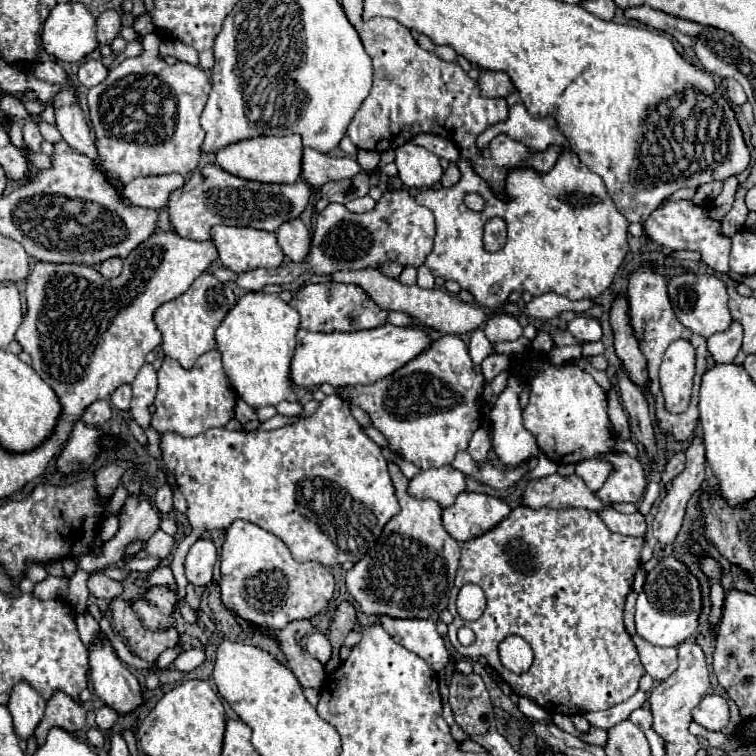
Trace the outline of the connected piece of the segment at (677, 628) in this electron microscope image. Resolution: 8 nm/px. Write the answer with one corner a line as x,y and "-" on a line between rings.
666,556
654,566
654,570
646,574
644,588
636,600
636,630
646,642
654,646
678,646
698,630
700,612
702,612
702,592
698,578
676,556

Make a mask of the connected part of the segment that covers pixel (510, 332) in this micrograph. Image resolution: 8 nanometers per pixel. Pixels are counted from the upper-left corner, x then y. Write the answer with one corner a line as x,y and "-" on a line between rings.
500,314
500,316
492,316
492,318
486,320
484,334
492,342
498,342
498,340
516,340
516,338
522,336
522,326
518,324
518,320
514,316

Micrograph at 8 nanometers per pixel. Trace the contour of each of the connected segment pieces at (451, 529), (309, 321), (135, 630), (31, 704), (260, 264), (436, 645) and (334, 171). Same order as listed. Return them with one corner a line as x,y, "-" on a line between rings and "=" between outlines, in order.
464,490
452,506
442,510
442,524
454,540
466,542
494,528
494,524
504,520
508,514
510,508
504,500
=
320,282
306,284
298,290
298,294
288,302
300,314
302,328
310,332
356,332
378,328
386,322
388,312
380,308
360,286
356,284
340,284
340,282
=
116,598
111,601
109,612
112,612
112,626
114,630
126,638
130,650
140,656
142,660
154,662
160,652
166,648
174,648
178,644
178,632
176,628
164,628
164,630
148,630
138,614
132,610
130,601
=
26,682
14,686
8,702
8,710
14,718
14,730
20,738
28,740
44,716
44,698
=
214,226
210,228
210,234
222,266
238,274
254,268
276,268
284,260
274,232
256,228
=
390,616
380,618
384,630
404,648
418,654
426,660
430,668
444,670
448,664
448,650
444,646
444,640
436,632
434,620
394,620
=
304,148
302,152
302,180
308,186
320,188
330,180
352,178
360,172
360,164
350,156
328,156
314,148

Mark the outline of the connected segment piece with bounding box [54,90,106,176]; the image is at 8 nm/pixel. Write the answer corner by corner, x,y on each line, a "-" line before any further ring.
74,90
60,92
56,96
56,100
54,100
54,110
56,110
56,124
58,124
58,130
60,130
62,138
64,138
64,142
70,148
74,148
76,152
88,156
94,162
96,170
106,176
106,170
102,168
102,162
98,158
94,138
90,136
86,116
80,110
78,96
74,94

